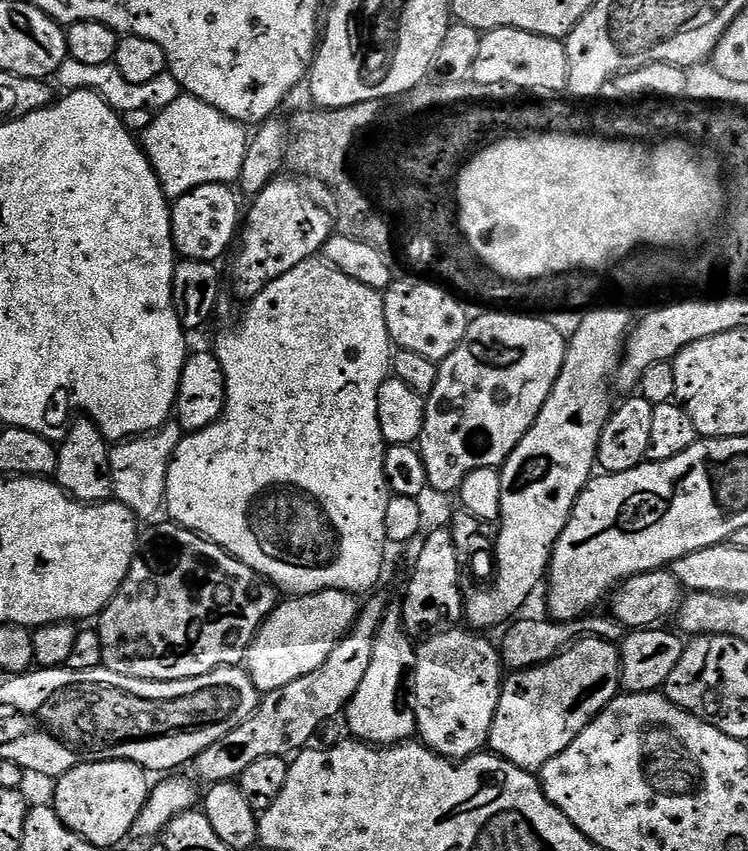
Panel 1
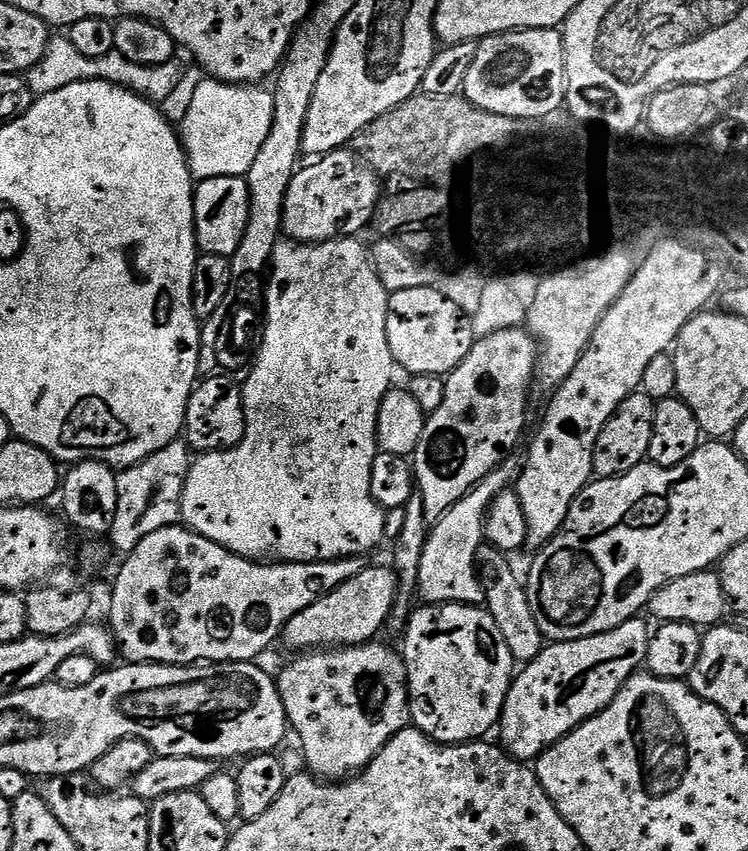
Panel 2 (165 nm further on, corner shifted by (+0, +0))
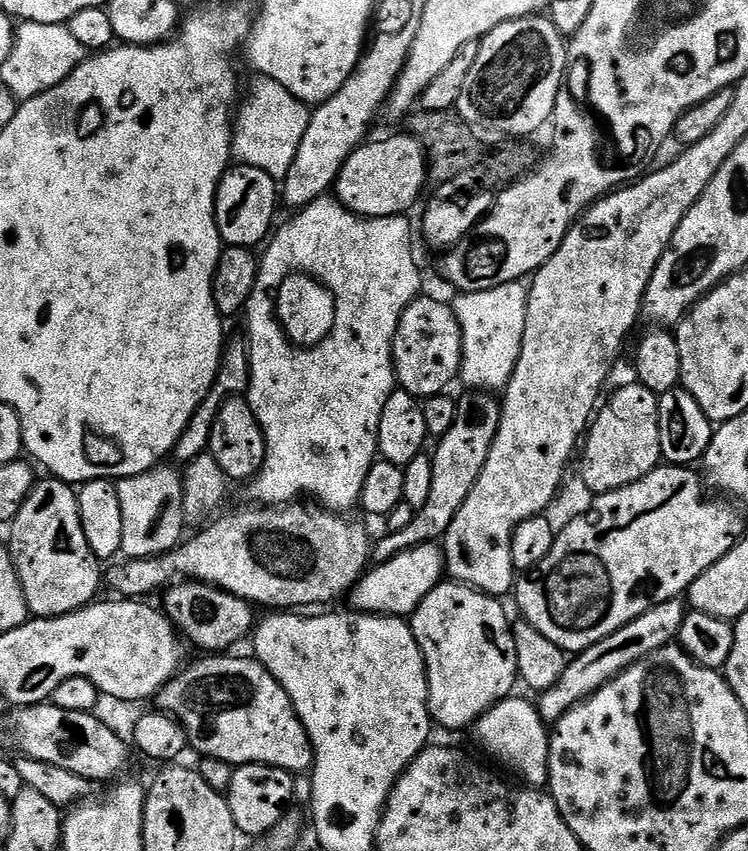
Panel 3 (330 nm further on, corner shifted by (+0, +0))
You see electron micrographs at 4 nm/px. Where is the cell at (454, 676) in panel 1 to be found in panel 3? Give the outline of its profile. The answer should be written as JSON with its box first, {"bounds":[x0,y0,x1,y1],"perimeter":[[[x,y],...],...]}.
{"bounds":[410,582,518,728],"perimeter":[[[442,582],[434,590],[430,590],[430,594],[426,594],[426,598],[422,598],[422,602],[416,608],[410,617],[412,625],[412,633],[418,642],[418,646],[422,650],[422,658],[426,666],[426,678],[428,679],[428,713],[432,716],[433,725],[444,728],[464,728],[475,725],[480,716],[484,712],[490,710],[500,700],[504,700],[513,695],[512,687],[518,684],[518,673],[516,670],[516,651],[514,650],[514,634],[512,633],[512,624],[508,616],[504,613],[504,608],[499,599],[494,596],[488,596],[485,592],[480,592],[477,588],[470,588],[467,584],[459,582]]]}

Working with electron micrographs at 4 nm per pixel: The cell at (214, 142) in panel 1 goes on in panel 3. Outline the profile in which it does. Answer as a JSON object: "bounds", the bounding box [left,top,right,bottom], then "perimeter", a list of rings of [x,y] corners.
{"bounds":[232,77,309,182],"perimeter":[[[257,77],[244,102],[239,105],[232,132],[232,157],[239,164],[264,169],[271,177],[282,182],[293,165],[302,137],[309,126],[309,105],[294,98],[284,86],[273,79]]]}

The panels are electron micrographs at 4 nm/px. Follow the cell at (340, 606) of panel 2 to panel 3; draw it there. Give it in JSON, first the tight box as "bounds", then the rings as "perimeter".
{"bounds":[347,542,445,617],"perimeter":[[[429,542],[414,546],[386,562],[369,567],[360,581],[347,593],[351,611],[369,612],[375,616],[411,617],[416,608],[445,579],[444,549],[439,543]]]}

